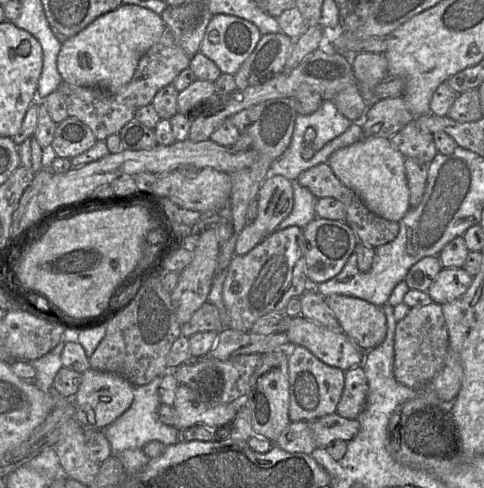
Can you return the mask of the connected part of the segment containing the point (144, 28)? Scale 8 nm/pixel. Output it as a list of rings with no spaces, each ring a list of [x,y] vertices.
[[[121,4],[62,43],[57,69],[63,83],[119,92],[130,82],[139,60],[160,39],[165,28],[161,16],[155,12],[137,5]]]

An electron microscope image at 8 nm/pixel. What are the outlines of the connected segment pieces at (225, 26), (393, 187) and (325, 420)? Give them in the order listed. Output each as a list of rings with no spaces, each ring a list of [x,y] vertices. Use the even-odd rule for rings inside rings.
[[[213,15],[200,45],[200,52],[212,60],[223,74],[235,75],[261,39],[258,27],[233,15]]]
[[[363,137],[332,153],[327,163],[338,179],[352,189],[372,213],[399,222],[410,209],[405,156],[392,146],[389,139]]]
[[[336,413],[306,422],[311,423],[311,430],[318,448],[326,448],[335,440],[341,439],[348,442],[357,435],[360,428],[356,419],[343,418]]]

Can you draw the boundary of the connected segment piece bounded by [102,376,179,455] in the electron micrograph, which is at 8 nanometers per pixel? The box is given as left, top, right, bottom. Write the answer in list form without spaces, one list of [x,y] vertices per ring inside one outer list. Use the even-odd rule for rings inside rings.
[[[158,376],[146,385],[135,386],[134,400],[129,409],[109,426],[102,429],[110,443],[113,455],[128,449],[142,449],[148,442],[154,440],[165,446],[178,443],[179,430],[162,423],[158,417],[158,408],[161,405],[158,388],[161,381],[162,376]]]

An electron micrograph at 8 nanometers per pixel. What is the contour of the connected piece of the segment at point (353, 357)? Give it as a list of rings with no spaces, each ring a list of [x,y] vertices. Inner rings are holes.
[[[301,315],[292,317],[286,330],[291,346],[303,346],[325,364],[344,372],[362,366],[365,352],[343,332],[330,330]]]

